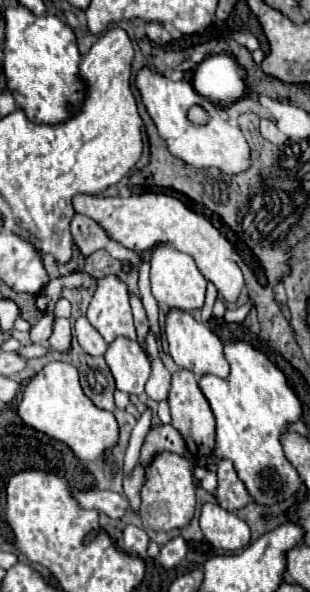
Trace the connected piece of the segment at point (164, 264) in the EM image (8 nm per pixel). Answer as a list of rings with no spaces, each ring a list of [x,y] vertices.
[[[159,245],[151,257],[151,287],[153,287],[153,295],[159,303],[159,307],[163,311],[167,311],[171,307],[179,307],[183,311],[193,311],[193,309],[203,307],[207,279],[201,275],[201,271],[197,269],[195,259],[191,255],[181,253],[169,245]]]

